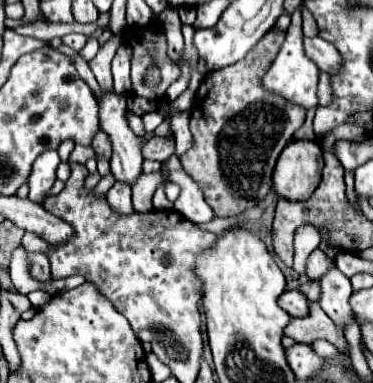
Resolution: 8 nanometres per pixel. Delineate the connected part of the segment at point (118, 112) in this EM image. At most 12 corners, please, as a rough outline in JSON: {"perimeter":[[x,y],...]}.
{"perimeter":[[98,99],[100,129],[112,141],[110,167],[134,185],[142,173],[142,143],[128,127],[126,99]]}

